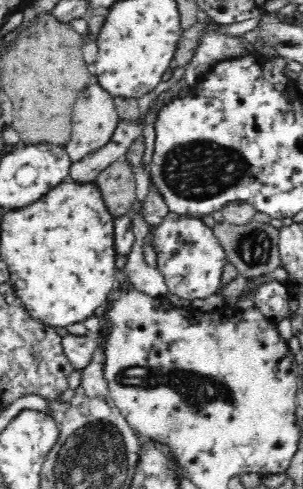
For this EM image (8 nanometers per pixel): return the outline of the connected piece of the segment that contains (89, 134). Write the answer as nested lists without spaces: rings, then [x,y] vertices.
[[[97,83],[90,84],[90,87],[84,94],[86,96],[84,98],[78,98],[78,104],[74,104],[71,138],[70,142],[65,145],[72,163],[78,162],[85,156],[88,156],[88,154],[108,145],[120,122],[115,108],[115,102],[104,88],[100,88]]]

